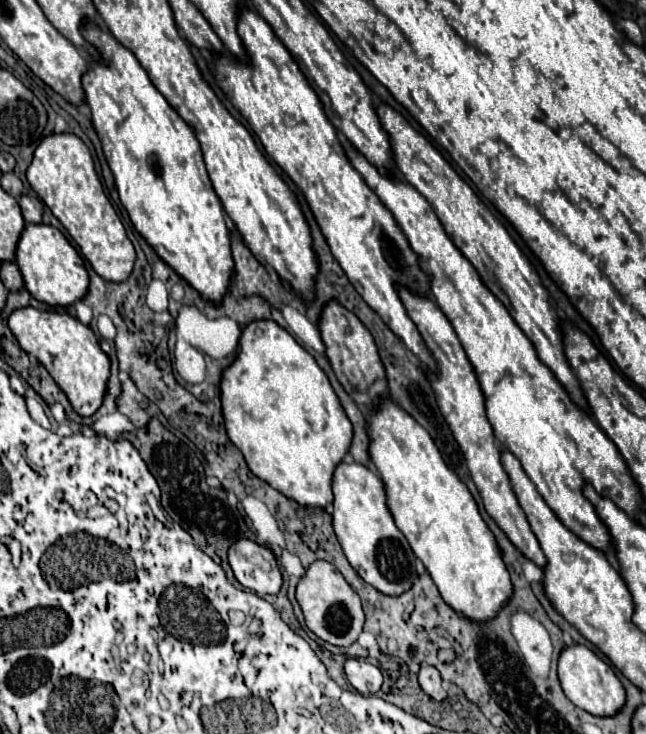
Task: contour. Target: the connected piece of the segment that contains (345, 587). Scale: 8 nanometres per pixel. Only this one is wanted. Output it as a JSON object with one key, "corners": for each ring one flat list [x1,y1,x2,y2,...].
{"corners":[[315,561,307,569,305,577,297,585,297,601,303,609,307,627,317,637,321,637,323,641,331,645,341,645,341,647,349,647,357,641,363,629,363,621,365,621,361,601,359,601,359,595,345,581,345,577,331,563]]}

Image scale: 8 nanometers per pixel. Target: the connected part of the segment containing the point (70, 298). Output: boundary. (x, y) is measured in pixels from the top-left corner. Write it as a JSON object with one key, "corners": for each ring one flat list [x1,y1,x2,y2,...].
{"corners":[[25,225,17,245,17,265,21,269,25,289,41,303,51,307,67,307,81,301,89,287,89,273,75,247,65,235,51,225]]}

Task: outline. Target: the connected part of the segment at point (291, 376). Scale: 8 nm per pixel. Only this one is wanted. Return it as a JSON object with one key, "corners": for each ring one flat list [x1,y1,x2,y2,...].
{"corners":[[257,319,241,327,235,361,225,367,221,375,221,409,227,437,239,451,243,451,249,469,259,479,305,507,325,507,333,501,331,475,351,445,351,423,343,407,339,407,339,399,313,355,309,355,275,321]]}

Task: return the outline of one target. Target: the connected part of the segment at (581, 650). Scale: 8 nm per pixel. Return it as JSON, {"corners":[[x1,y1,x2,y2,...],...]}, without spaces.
{"corners":[[573,643,561,651,557,675,563,693,569,697,569,701,589,711,591,715,611,715,611,711,619,711,619,707,623,707,623,685,615,677,613,669,585,645]]}

